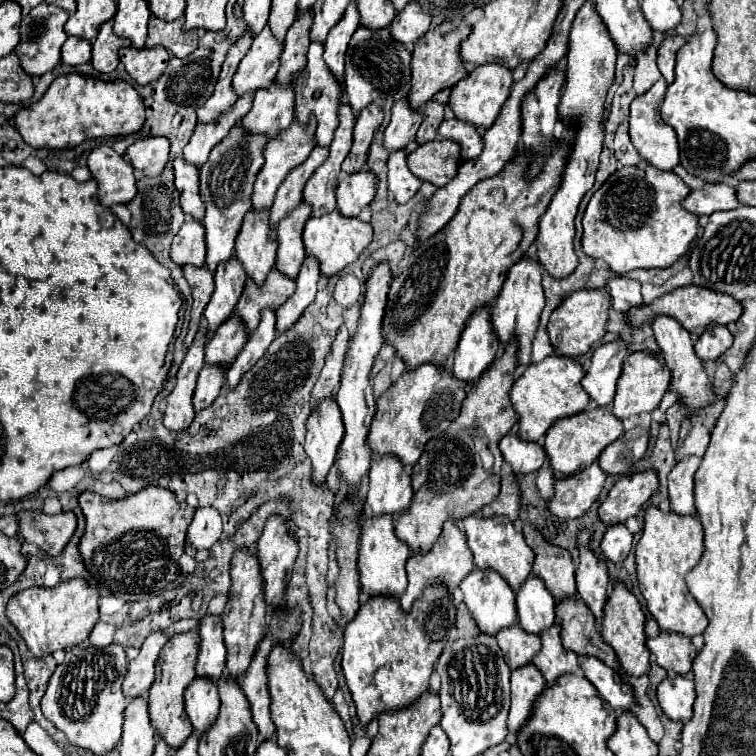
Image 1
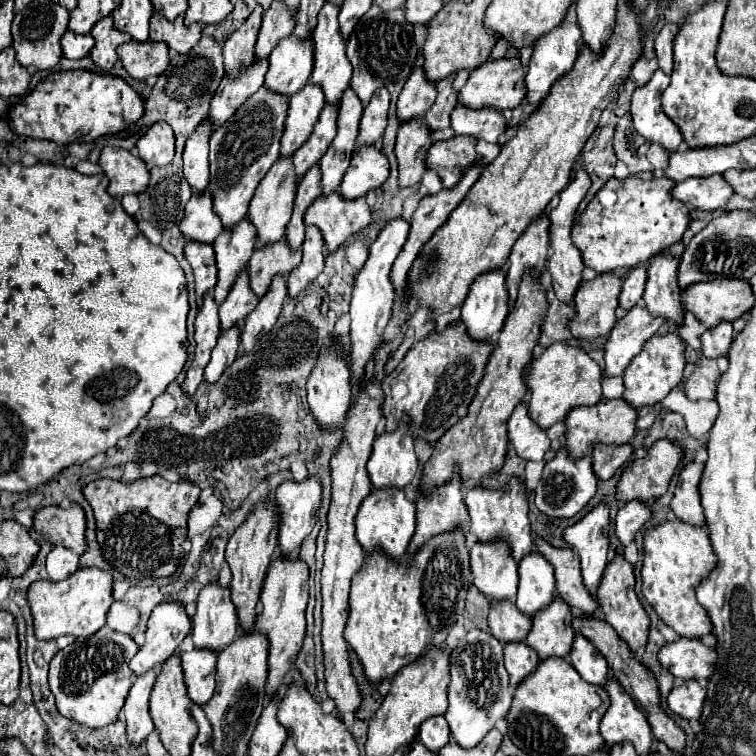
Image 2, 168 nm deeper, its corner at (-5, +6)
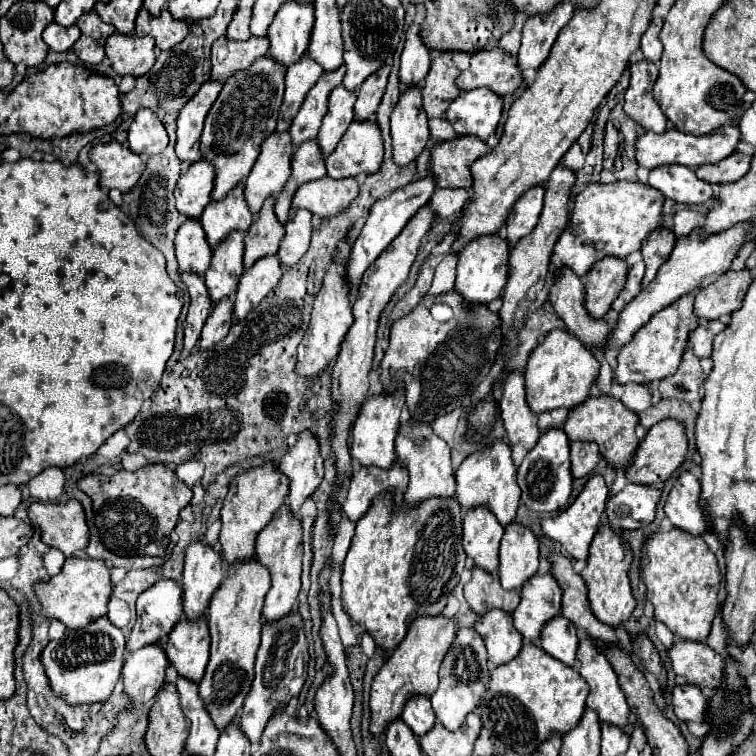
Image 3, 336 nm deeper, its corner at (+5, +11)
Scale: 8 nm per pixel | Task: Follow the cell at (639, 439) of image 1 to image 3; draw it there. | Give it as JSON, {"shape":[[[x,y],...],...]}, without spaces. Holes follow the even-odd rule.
{"shape":[[[575,441],[571,443],[571,471],[573,477],[587,477],[599,465],[601,453],[597,443]]]}

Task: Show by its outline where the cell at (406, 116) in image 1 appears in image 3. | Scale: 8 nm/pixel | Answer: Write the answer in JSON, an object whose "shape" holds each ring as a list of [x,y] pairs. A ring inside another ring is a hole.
{"shape":[[[413,23],[405,35],[407,35],[407,41],[405,41],[405,49],[401,53],[401,73],[399,73],[401,91],[419,87],[419,83],[427,77],[429,65],[431,65],[429,51],[425,49],[425,45],[419,37],[419,25]]]}

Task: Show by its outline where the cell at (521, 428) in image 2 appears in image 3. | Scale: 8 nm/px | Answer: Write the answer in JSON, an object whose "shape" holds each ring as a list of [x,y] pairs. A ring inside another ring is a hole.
{"shape":[[[519,371],[509,373],[503,387],[499,409],[507,431],[507,441],[511,445],[523,445],[527,451],[533,449],[541,431],[537,429],[537,415],[525,403],[523,373]]]}

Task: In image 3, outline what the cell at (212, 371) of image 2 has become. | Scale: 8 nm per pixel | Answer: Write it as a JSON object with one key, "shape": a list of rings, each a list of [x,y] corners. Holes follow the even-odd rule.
{"shape":[[[223,299],[213,307],[213,313],[209,315],[201,339],[199,339],[199,349],[207,351],[215,343],[223,341],[231,329],[233,323],[233,299]]]}

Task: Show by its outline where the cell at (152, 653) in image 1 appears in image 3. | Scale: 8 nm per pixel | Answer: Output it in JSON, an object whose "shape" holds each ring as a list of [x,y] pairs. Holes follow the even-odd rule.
{"shape":[[[161,579],[141,593],[137,599],[137,621],[127,639],[127,649],[137,651],[167,637],[183,617],[181,597],[181,585],[171,579]]]}

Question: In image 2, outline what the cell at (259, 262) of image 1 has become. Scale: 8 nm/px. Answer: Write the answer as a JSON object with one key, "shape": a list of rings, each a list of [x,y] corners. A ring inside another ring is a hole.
{"shape":[[[279,156],[279,162],[275,162],[275,166],[271,166],[269,174],[257,186],[253,200],[251,200],[251,206],[249,206],[249,214],[247,214],[247,218],[251,220],[251,224],[259,232],[257,246],[277,242],[285,236],[285,226],[291,218],[293,198],[295,198],[295,192],[297,192],[297,180],[295,178],[297,178],[297,174],[295,174],[295,166],[293,166],[291,156]]]}

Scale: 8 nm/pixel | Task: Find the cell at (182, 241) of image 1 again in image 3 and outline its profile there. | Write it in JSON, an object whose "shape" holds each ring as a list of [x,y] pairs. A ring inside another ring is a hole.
{"shape":[[[207,161],[193,163],[187,173],[183,173],[177,181],[175,199],[177,211],[189,219],[199,219],[203,209],[211,201],[213,189],[213,165]]]}

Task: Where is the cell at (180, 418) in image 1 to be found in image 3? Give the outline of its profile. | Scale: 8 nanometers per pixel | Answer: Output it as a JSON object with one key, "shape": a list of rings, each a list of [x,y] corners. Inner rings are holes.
{"shape":[[[181,273],[181,281],[187,285],[187,291],[191,297],[191,305],[185,321],[185,347],[183,347],[183,357],[189,357],[189,353],[197,347],[201,329],[213,309],[213,303],[209,299],[209,293],[201,275]]]}

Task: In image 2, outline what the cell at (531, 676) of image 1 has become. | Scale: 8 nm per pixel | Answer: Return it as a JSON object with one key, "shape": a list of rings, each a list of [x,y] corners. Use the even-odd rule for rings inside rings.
{"shape":[[[509,642],[503,646],[503,662],[505,670],[511,676],[511,686],[515,688],[517,682],[521,682],[527,674],[531,674],[537,668],[539,656],[525,642]]]}

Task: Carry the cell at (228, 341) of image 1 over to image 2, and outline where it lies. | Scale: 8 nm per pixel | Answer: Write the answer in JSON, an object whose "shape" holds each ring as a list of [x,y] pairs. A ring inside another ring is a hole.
{"shape":[[[247,268],[239,272],[235,286],[231,286],[227,298],[219,304],[219,318],[221,318],[221,330],[227,330],[231,326],[241,326],[243,318],[257,306],[259,298],[255,298],[253,290],[249,288],[249,272]]]}

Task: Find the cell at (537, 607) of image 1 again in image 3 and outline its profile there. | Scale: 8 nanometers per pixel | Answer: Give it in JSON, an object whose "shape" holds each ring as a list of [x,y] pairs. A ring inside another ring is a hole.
{"shape":[[[511,523],[501,539],[499,561],[501,585],[507,591],[521,591],[525,581],[537,575],[539,569],[539,545],[535,535],[519,523]]]}

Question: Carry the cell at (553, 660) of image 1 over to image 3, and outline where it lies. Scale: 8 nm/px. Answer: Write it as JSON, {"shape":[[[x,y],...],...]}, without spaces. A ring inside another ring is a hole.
{"shape":[[[535,575],[521,589],[521,603],[513,613],[515,629],[527,641],[539,641],[541,629],[561,613],[561,587],[547,575]]]}

